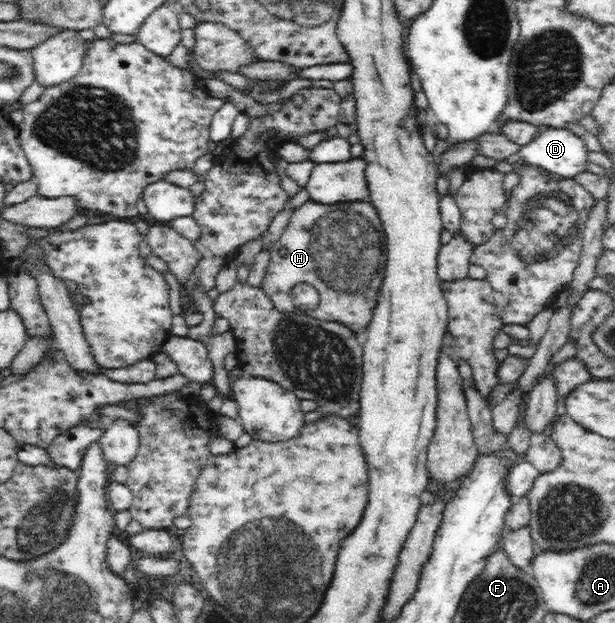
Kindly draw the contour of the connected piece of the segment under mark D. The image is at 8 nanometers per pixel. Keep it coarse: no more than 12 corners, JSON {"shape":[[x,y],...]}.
{"shape":[[542,128],[520,160],[562,179],[588,172],[588,148],[572,130]]}

